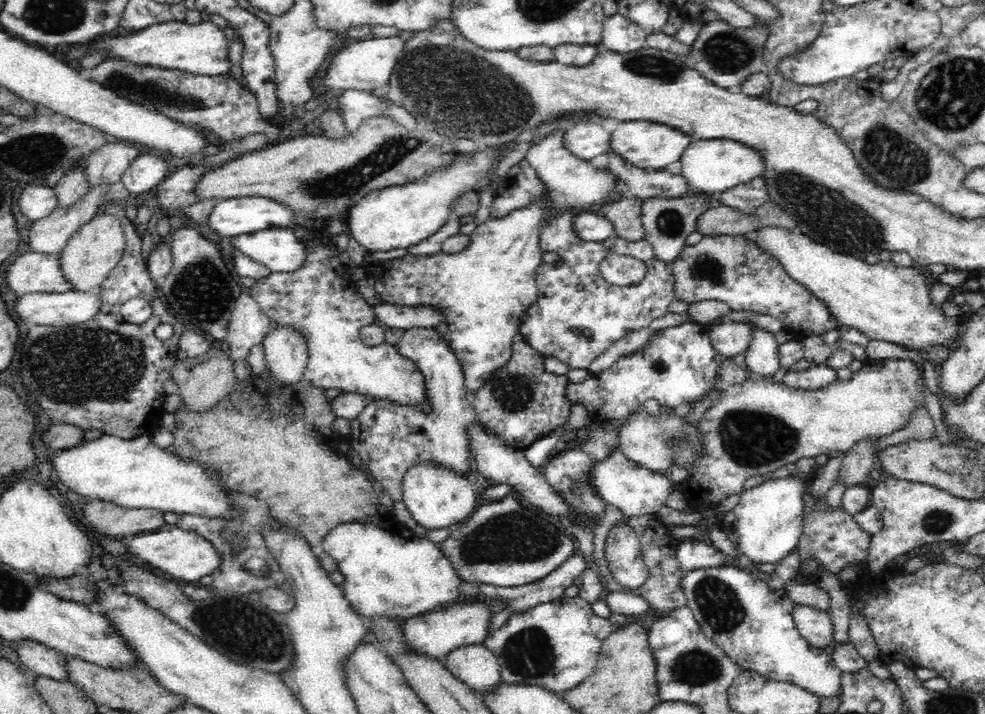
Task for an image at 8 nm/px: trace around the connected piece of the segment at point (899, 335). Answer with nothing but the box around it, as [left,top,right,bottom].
[752,226,965,353]

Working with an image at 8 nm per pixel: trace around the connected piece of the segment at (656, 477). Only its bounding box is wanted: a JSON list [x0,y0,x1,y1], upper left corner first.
[592,451,677,517]

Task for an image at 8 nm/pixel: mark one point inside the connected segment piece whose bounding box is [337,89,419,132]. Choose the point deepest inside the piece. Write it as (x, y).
(356, 105)

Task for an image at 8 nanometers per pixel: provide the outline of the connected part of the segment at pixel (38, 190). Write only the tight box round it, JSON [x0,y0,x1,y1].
[18,184,58,222]

